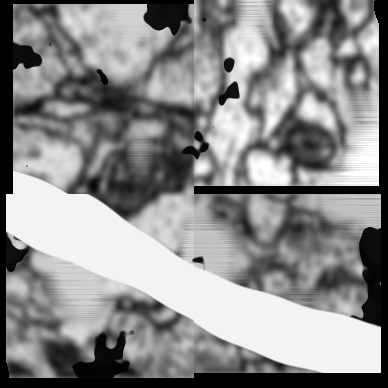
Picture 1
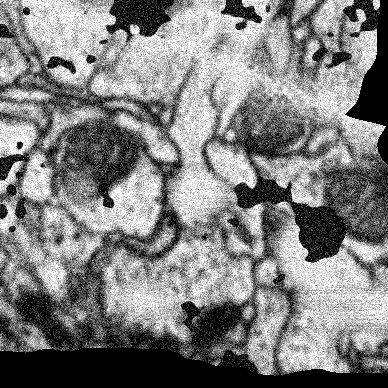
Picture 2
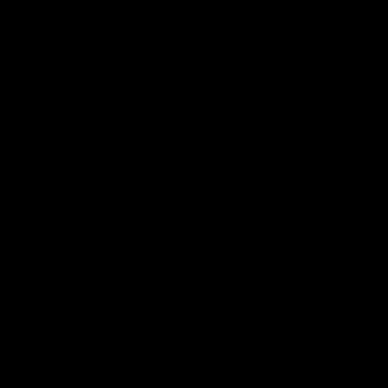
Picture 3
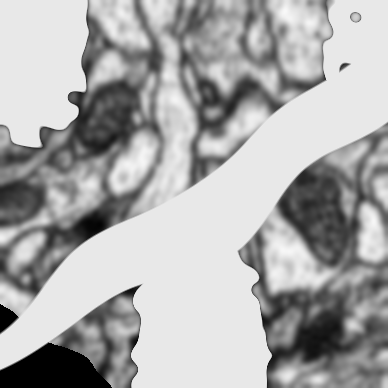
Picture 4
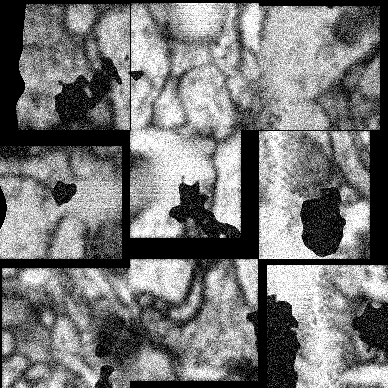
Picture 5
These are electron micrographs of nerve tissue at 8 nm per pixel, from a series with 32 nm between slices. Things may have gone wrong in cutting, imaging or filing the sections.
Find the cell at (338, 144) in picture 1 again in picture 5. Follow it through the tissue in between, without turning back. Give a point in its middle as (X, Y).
(305, 155)

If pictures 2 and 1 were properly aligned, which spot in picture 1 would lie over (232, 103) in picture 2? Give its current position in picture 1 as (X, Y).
(267, 121)

